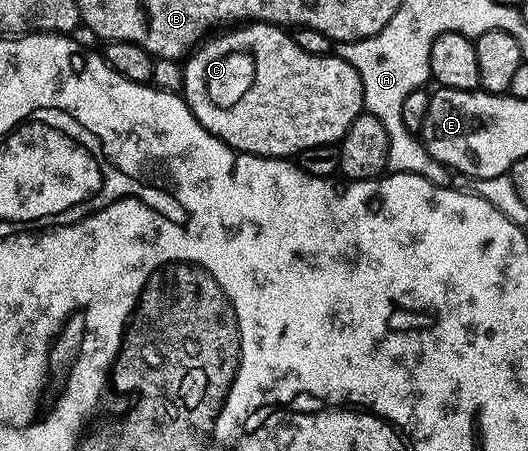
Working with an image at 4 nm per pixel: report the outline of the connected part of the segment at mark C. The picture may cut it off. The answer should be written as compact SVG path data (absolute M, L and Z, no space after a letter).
M246 23L222 32L226 31L219 37L207 36L185 58L182 70L181 96L194 118L213 137L219 137L237 152L279 159L293 158L308 147L341 142L348 127L364 111L360 75L343 57L317 57L300 51L285 28L269 23Z

